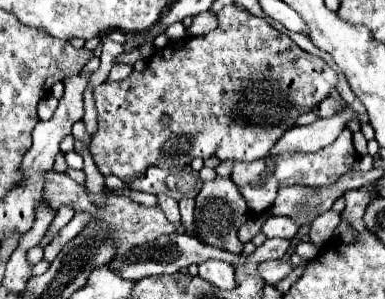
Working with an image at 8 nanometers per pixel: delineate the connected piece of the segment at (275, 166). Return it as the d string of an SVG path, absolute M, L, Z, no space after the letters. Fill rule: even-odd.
M345 128L333 144L313 154L279 154L277 158L261 158L257 162L235 162L231 180L241 190L243 198L247 200L249 210L255 214L261 214L273 206L277 192L285 186L291 186L291 184L327 186L327 184L337 182L337 178L341 178L345 172L349 172L351 164L357 160L351 136L353 136L351 130Z

